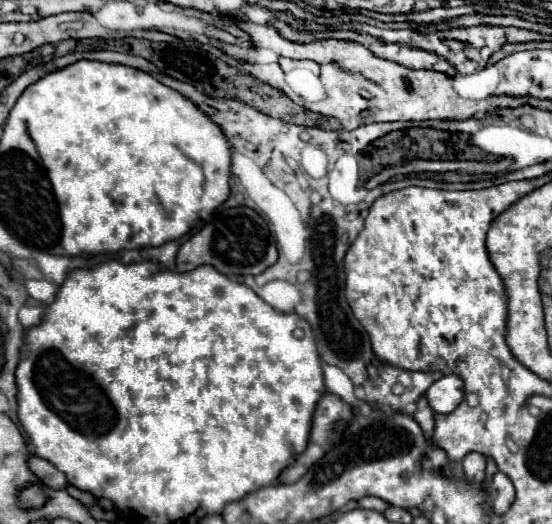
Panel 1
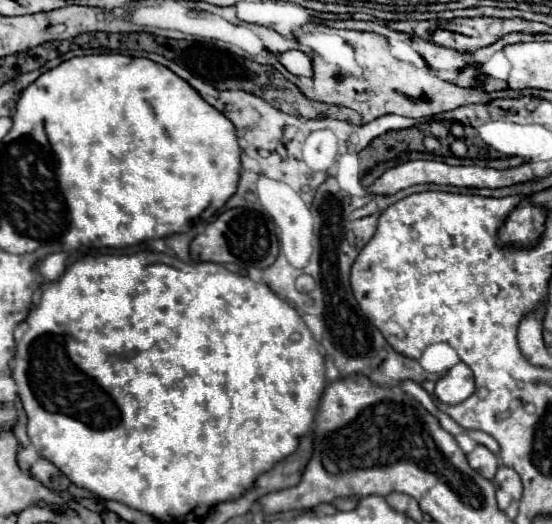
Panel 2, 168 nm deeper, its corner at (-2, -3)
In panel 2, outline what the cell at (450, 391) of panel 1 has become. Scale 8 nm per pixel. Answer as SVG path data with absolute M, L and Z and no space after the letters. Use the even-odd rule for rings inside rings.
M458 361L436 381L436 397L442 403L456 405L468 399L472 393L474 393L474 373L464 361Z

